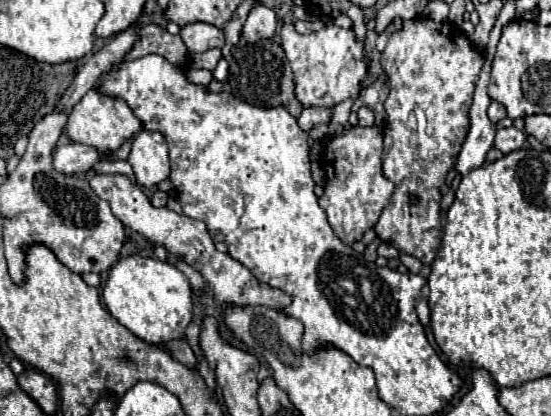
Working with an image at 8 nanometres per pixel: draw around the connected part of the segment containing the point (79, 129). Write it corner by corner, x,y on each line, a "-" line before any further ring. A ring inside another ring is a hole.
90,89
84,99
72,109
72,113
68,115
68,125
66,125
68,137
74,143
82,143
82,145
90,145
94,149
98,149
100,153
106,151
116,151
120,149
120,145
128,139
132,139
134,135
138,135
142,131
140,121
134,117
132,109
126,105
124,99
114,99
108,95
98,93
98,89

